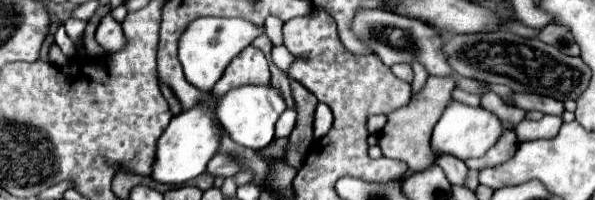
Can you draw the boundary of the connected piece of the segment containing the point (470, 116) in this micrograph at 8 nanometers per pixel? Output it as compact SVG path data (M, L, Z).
M450 101L448 107L444 109L440 121L434 127L432 151L434 151L434 155L448 153L448 155L454 155L454 157L466 161L470 157L484 155L492 145L496 145L502 131L504 131L502 121L492 111L488 111L484 107L470 107L460 101Z

